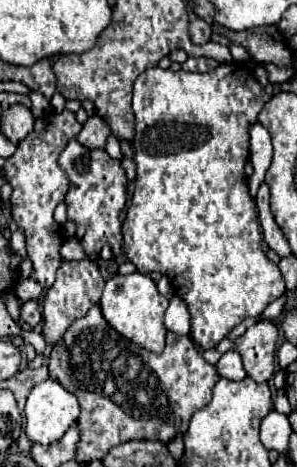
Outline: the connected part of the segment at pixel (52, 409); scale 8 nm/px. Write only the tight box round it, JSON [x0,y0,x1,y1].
[25,378,79,444]

